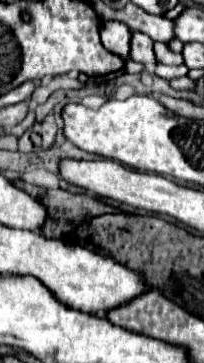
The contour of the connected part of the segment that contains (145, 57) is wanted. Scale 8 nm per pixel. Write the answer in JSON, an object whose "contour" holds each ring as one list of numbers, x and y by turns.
{"contour":[[132,32,132,38,130,38,130,60,134,62,140,62,140,64,154,64,156,58,154,58,154,50,152,50,152,40,150,36,142,34,142,32]]}

